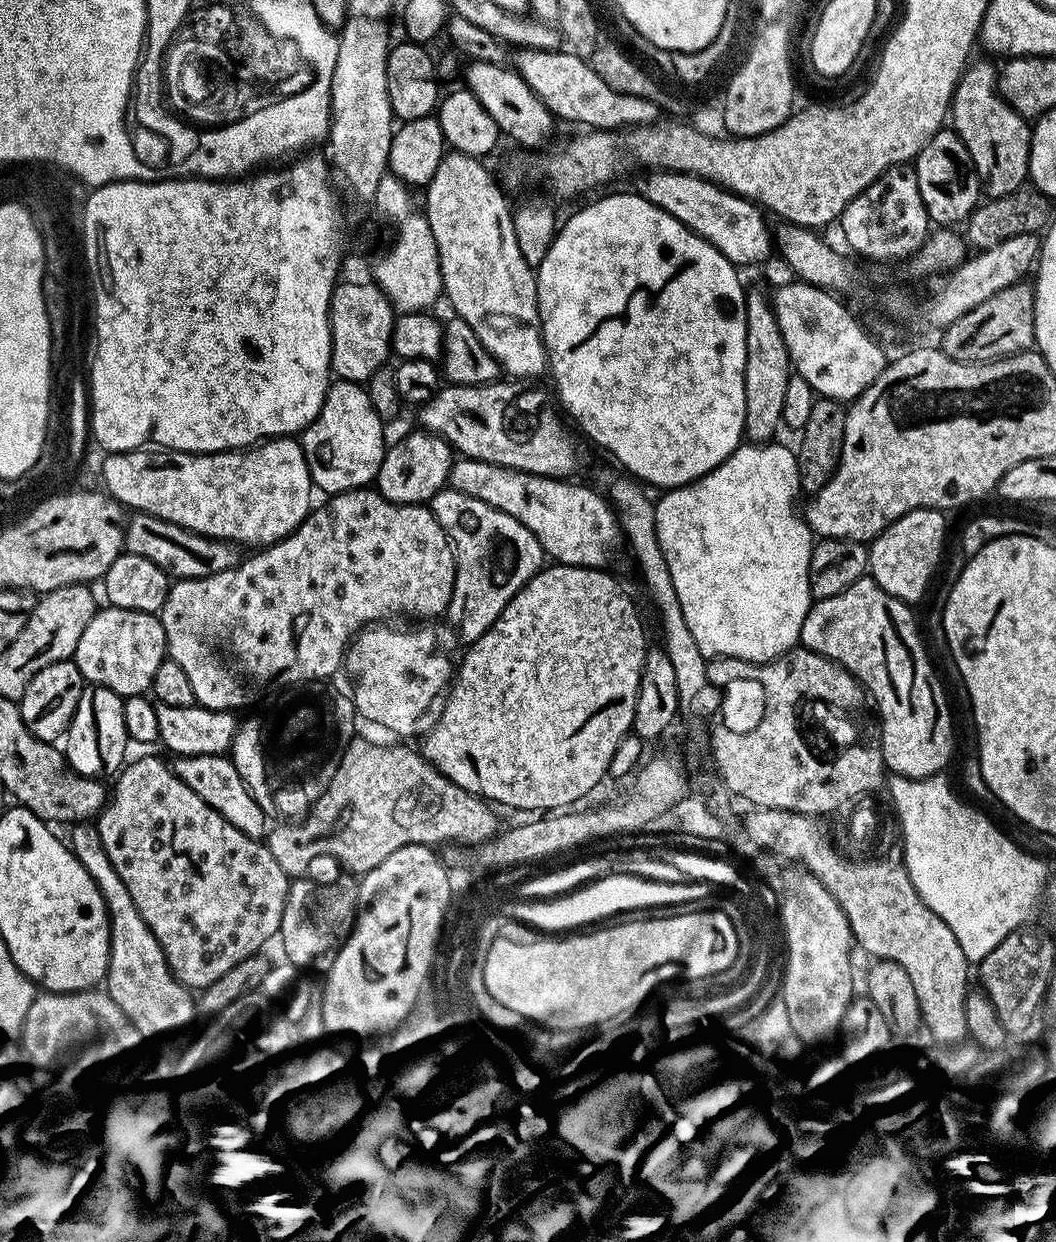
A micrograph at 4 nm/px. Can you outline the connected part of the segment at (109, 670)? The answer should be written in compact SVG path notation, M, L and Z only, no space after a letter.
M104 606L90 618L74 659L89 685L101 684L127 698L151 689L154 674L158 674L158 666L162 666L167 656L166 630L159 615Z

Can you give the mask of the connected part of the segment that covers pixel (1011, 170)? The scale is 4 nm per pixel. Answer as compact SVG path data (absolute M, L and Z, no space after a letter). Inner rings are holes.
M991 59L978 60L969 63L956 85L950 105L950 128L962 138L981 189L989 197L1001 196L1018 190L1028 180L1032 129L1029 121L1000 97L997 65L995 68Z

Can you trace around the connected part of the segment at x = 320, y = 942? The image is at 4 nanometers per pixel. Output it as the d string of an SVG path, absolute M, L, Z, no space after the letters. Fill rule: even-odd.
M344 874L341 880L330 881L329 884L323 884L320 880L304 880L308 878L296 879L288 886L278 941L280 940L288 955L285 956L287 963L296 964L302 970L313 968L319 974L324 974L356 924L360 890L357 881L348 874Z

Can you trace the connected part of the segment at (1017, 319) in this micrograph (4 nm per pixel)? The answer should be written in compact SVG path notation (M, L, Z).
M1019 282L986 298L986 302L974 306L974 310L962 314L962 318L943 329L941 336L944 337L938 341L939 347L950 358L964 364L1001 360L1004 356L1016 356L1019 352L1029 351L1036 342L1032 290L1031 283Z

